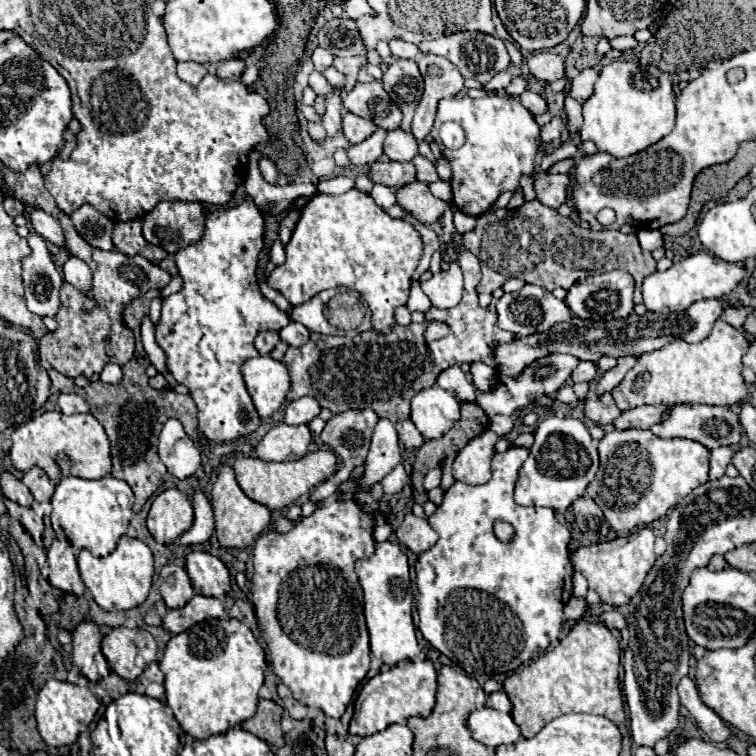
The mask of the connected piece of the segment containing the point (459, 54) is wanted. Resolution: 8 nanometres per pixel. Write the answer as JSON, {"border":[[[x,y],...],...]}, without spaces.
{"border":[[[456,32],[456,34],[440,36],[430,42],[422,42],[422,44],[418,44],[418,48],[426,54],[432,52],[432,54],[448,58],[454,66],[458,66],[458,70],[462,72],[464,78],[474,78],[480,82],[492,80],[498,72],[506,70],[510,64],[510,56],[508,56],[504,42],[500,38],[496,38],[492,34],[484,34],[484,32]]]}

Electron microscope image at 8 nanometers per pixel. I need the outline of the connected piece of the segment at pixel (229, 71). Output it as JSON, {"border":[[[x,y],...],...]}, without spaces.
{"border":[[[230,58],[230,60],[226,60],[226,62],[222,62],[222,64],[218,66],[216,74],[218,74],[220,78],[240,80],[244,68],[246,68],[246,62],[244,62],[244,60],[240,60],[240,58]]]}

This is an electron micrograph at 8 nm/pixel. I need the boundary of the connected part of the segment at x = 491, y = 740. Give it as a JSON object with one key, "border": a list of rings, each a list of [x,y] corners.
{"border":[[[488,706],[470,714],[468,728],[478,742],[490,748],[496,748],[500,744],[514,744],[520,738],[520,728],[512,716]]]}

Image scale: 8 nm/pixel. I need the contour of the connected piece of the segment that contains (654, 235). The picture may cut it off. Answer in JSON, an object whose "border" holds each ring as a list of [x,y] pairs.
{"border":[[[640,230],[638,240],[640,240],[640,246],[644,250],[656,250],[656,248],[660,248],[664,244],[660,230]]]}

